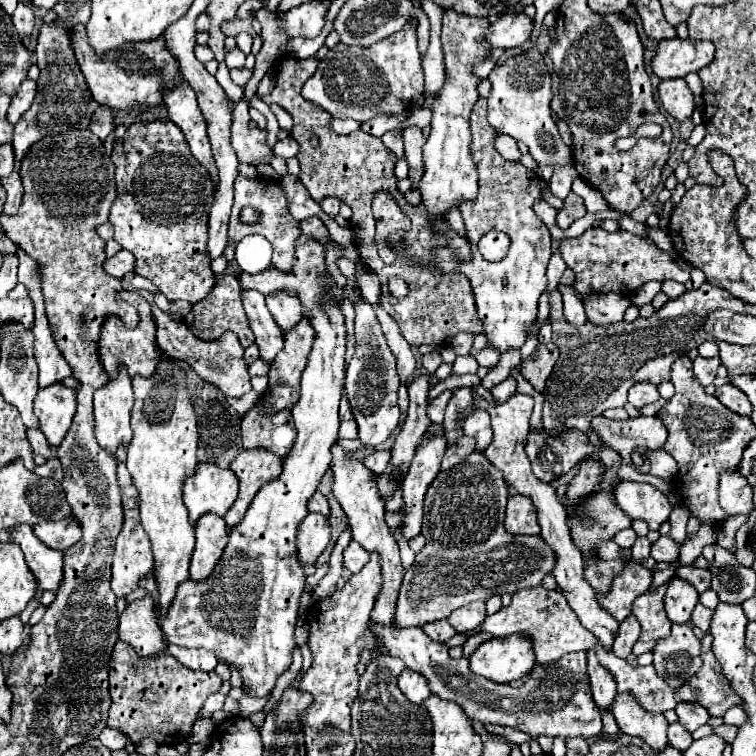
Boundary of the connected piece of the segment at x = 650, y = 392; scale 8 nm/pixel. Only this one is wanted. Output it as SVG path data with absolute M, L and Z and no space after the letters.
M641 382L641 384L635 384L631 390L629 390L629 404L633 404L635 408L643 408L647 404L653 404L657 402L661 396L657 392L657 386L651 386L647 382Z

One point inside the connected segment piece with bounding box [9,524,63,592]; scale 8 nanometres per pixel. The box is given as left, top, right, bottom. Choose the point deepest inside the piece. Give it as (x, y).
(47, 565)

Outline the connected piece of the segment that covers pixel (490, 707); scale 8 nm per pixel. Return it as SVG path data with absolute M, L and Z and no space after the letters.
M369 622L369 628L383 638L389 654L401 658L405 662L405 666L409 670L421 672L433 694L437 694L443 700L451 700L457 702L465 714L473 720L479 720L481 724L499 724L499 726L511 726L517 730L523 730L527 734L531 734L533 738L537 738L539 734L547 734L547 736L561 736L561 738L573 738L573 736L583 736L583 738L591 738L595 734L599 734L601 730L601 714L599 708L595 706L593 698L591 698L591 690L589 690L589 680L587 680L587 656L583 652L571 652L565 654L563 658L559 658L555 664L551 666L535 666L529 680L525 682L525 686L511 686L511 684L495 684L487 678L479 678L471 672L469 668L469 660L467 658L459 658L453 660L447 654L445 644L441 642L431 642L431 638L421 630L421 628L387 628L387 626L377 626L373 622Z

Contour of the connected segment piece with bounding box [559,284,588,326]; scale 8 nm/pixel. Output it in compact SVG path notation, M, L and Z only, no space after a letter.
M559 286L559 292L563 296L563 304L565 304L565 314L569 314L569 322L579 326L584 324L588 319L584 310L581 294L573 288L573 286Z

